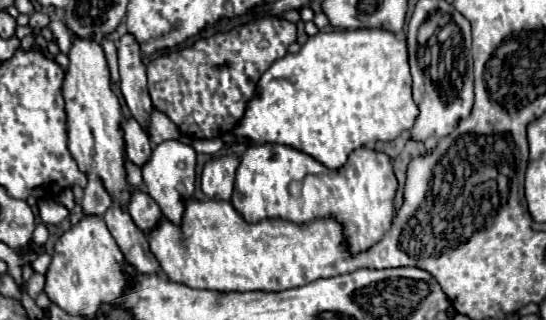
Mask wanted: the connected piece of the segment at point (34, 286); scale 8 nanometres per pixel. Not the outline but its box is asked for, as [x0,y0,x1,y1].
[25,273,45,299]

